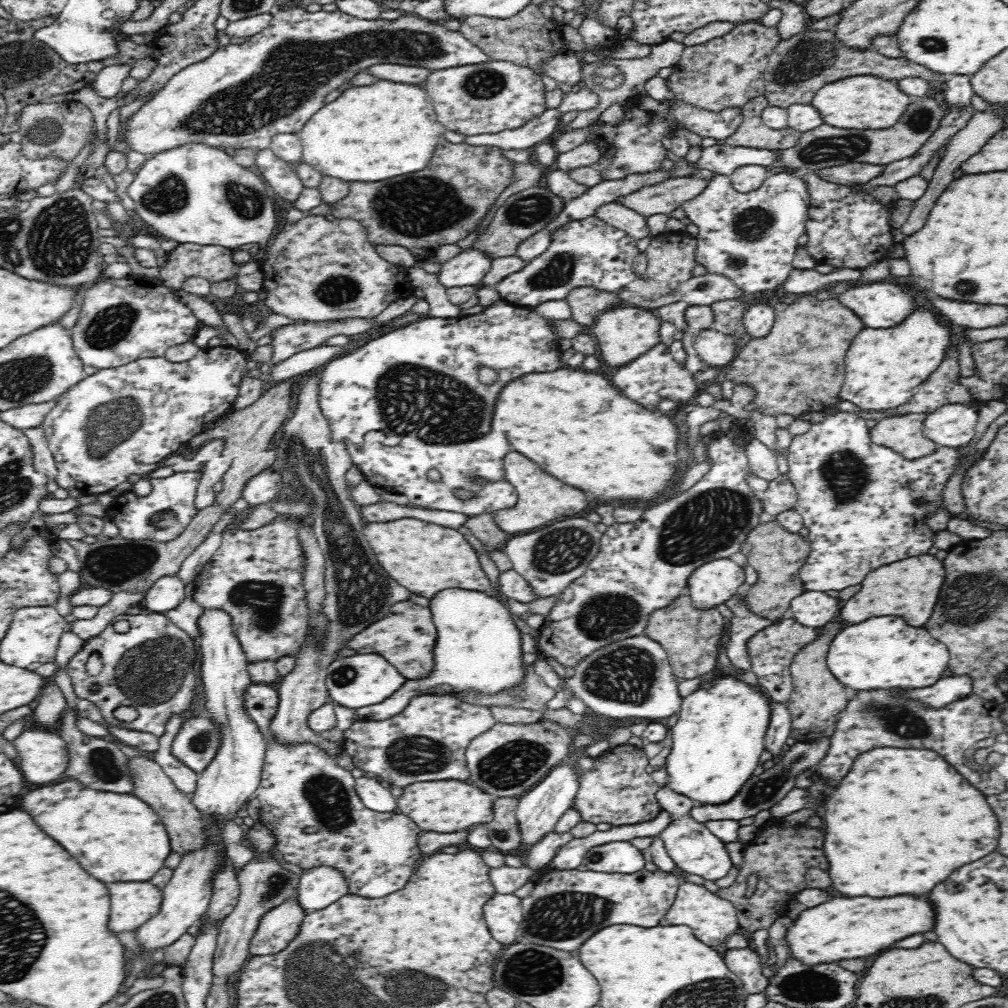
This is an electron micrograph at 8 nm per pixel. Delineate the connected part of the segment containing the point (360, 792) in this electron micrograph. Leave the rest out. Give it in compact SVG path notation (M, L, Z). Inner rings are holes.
M370 776L357 778L355 791L363 805L370 810L382 813L393 811L397 807L397 799L392 796L390 790Z

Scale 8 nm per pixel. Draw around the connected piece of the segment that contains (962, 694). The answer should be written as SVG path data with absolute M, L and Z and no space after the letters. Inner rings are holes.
M946 674L939 678L932 686L914 690L914 692L904 692L906 697L914 697L930 705L930 707L940 708L951 702L962 700L974 692L974 679L970 674Z

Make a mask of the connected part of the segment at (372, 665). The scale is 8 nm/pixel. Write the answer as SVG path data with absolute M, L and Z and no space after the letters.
M360 653L351 657L343 657L330 664L325 678L330 701L352 710L384 702L392 694L401 690L406 682L408 679L382 656Z

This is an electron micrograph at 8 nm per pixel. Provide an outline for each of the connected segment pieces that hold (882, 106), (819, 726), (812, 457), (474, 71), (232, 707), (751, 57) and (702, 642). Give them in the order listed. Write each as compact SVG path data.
M861 74L849 76L821 86L815 92L811 105L819 112L824 124L836 128L850 129L885 129L902 116L906 106L910 104L910 95L902 92L898 84L871 75Z
M838 616L838 618L823 626L819 630L816 640L798 650L792 665L790 665L794 690L786 707L791 716L791 730L798 730L802 737L805 734L812 734L812 732L826 732L829 737L833 732L837 714L846 706L848 700L846 688L842 681L839 681L830 672L830 667L827 665L827 654L832 640L836 638L836 634L847 625Z
M829 408L821 413L822 420L811 422L807 432L791 436L787 473L797 492L793 508L799 512L803 526L809 530L810 554L799 570L799 577L805 591L825 593L856 586L866 578L866 574L884 564L928 554L938 532L929 526L929 520L938 514L940 508L945 508L946 484L954 472L958 472L960 462L967 462L963 470L966 473L983 458L985 452L976 450L977 444L956 448L938 445L932 454L909 460L892 448L872 442L862 416L850 412L831 412Z
M490 59L480 64L455 66L431 72L426 82L422 82L422 86L426 94L432 98L438 122L446 130L452 130L462 136L516 130L526 126L532 118L540 118L546 112L543 75L530 67Z
M203 609L202 614L197 620L199 633L194 638L196 646L202 652L202 680L207 696L206 712L209 714L211 721L220 725L222 729L222 744L220 750L212 762L206 766L206 770L198 776L198 782L195 786L191 802L200 811L203 820L203 844L191 851L186 851L179 855L180 864L174 867L171 880L161 890L164 894L162 907L159 913L154 915L148 922L136 930L136 939L144 950L152 952L159 946L168 946L178 938L186 934L186 928L190 927L196 920L200 920L207 912L211 899L215 894L214 880L223 872L225 864L224 852L222 847L224 835L222 835L222 824L224 822L232 822L234 818L238 818L245 811L246 805L250 798L254 796L254 792L261 782L261 774L265 759L266 741L265 735L262 734L257 726L250 720L245 713L246 708L243 707L241 696L244 689L251 683L248 672L248 658L242 650L242 643L238 640L238 635L234 633L232 626L232 617L228 611L222 609Z
M760 20L739 23L722 37L688 46L665 84L672 92L673 100L690 106L716 114L726 108L741 109L750 100L764 95L768 58L782 40L776 26L766 26Z
M686 593L674 598L669 605L650 614L643 634L658 641L666 651L674 676L690 679L700 677L716 669L718 665L719 634L728 622L722 610L696 609Z

